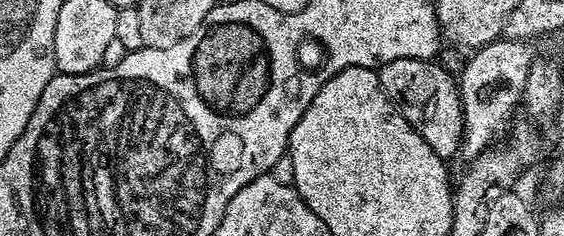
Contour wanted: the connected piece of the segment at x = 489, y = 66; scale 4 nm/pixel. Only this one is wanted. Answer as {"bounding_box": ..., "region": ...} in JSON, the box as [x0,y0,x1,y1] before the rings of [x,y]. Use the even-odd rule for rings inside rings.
{"bounding_box":[458,37,536,160],"region":[[[499,37],[494,42],[477,48],[471,54],[474,56],[467,61],[466,68],[458,79],[466,130],[462,134],[461,154],[467,155],[467,160],[474,160],[481,151],[491,146],[495,142],[494,134],[497,131],[505,132],[511,126],[510,118],[513,117],[514,110],[519,110],[530,66],[536,62],[536,55],[530,46],[529,42]]]}

